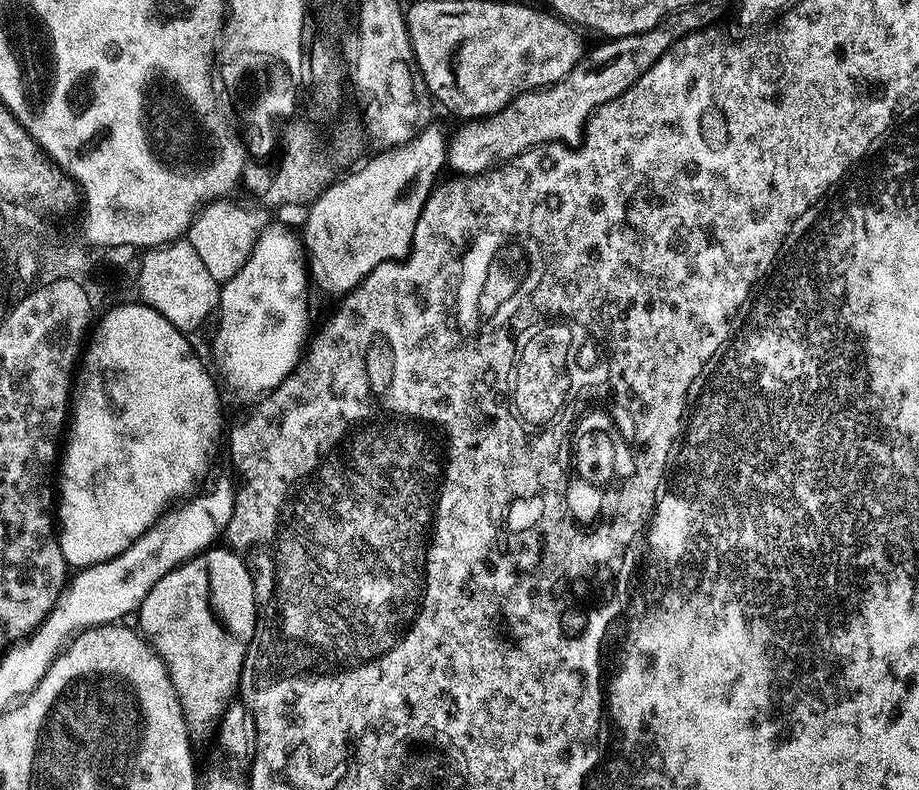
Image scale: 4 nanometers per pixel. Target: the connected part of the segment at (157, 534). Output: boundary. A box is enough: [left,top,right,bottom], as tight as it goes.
[27,488,233,644]

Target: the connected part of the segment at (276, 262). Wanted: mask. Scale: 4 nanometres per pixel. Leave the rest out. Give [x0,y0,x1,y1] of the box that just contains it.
[215,224,310,389]

